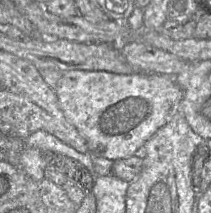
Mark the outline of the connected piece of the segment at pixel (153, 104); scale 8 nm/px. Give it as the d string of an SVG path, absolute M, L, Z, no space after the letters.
M69 70L62 73L54 91L64 116L86 139L91 155L112 161L139 154L147 140L178 109L182 100L182 90L174 77L156 73L116 74L107 71Z

